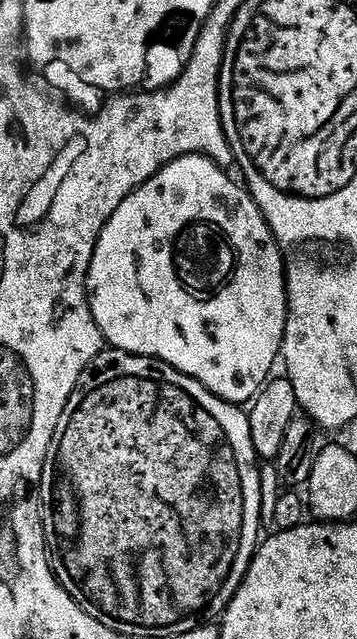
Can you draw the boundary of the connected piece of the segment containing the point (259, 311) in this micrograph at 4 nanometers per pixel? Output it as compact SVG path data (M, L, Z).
M184 155L165 165L138 190L131 191L106 221L98 237L88 266L86 298L98 329L104 337L110 337L109 348L130 349L130 355L144 355L163 364L172 361L173 372L189 375L222 402L248 405L269 382L268 374L281 358L288 320L288 288L276 291L282 293L280 309L276 309L274 301L266 299L266 303L262 301L258 307L250 305L250 311L244 311L242 303L230 301L232 295L228 291L220 293L220 297L198 293L198 269L206 269L206 253L226 253L228 249L228 255L234 255L234 247L238 247L242 261L248 263L248 257L254 253L248 245L258 245L254 235L264 235L266 243L277 243L259 204L224 170L207 156Z

